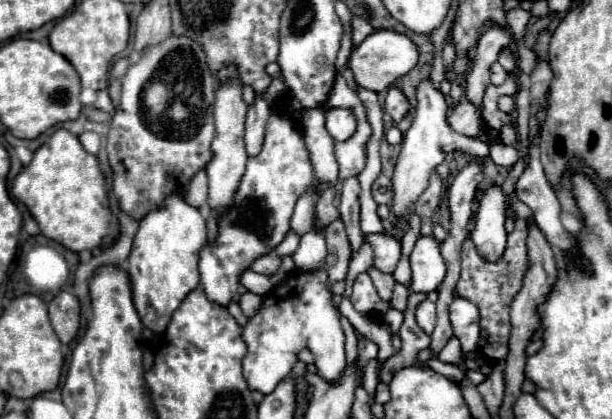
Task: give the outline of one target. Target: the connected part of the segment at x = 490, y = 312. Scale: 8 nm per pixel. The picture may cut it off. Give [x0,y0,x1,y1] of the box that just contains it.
[456,218,526,362]

